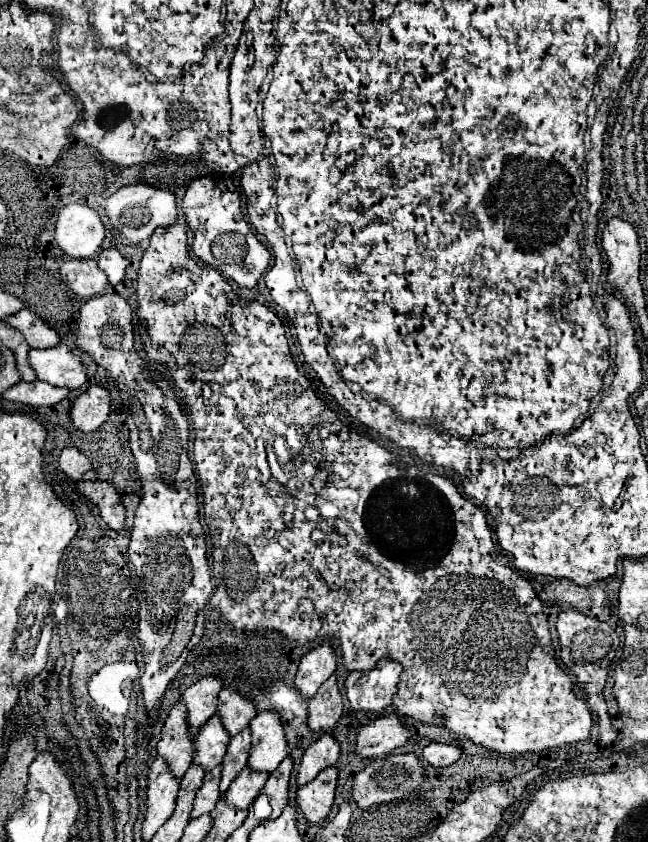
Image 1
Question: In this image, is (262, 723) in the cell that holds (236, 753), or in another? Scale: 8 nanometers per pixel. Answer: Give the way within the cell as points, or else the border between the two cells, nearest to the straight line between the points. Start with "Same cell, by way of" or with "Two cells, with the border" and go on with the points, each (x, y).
Two cells, with the border (247, 767), (252, 742), (252, 732), (249, 727)

